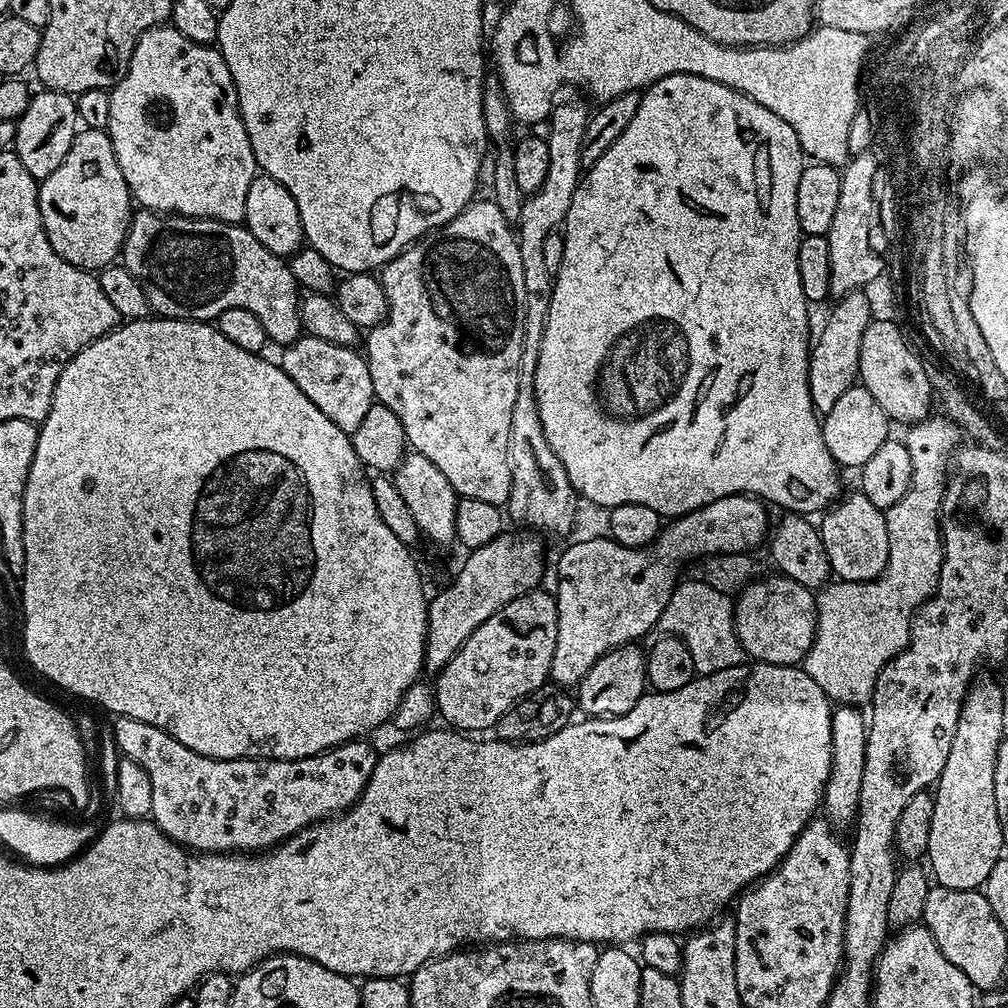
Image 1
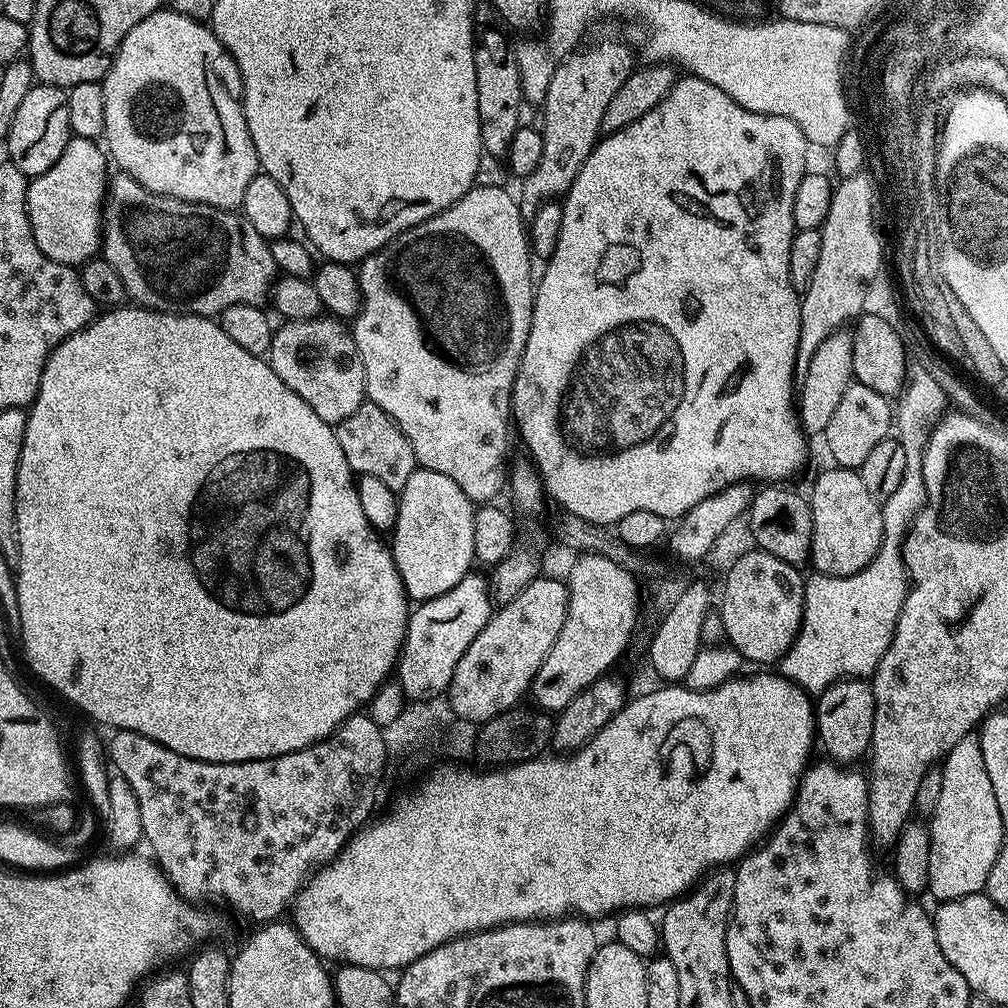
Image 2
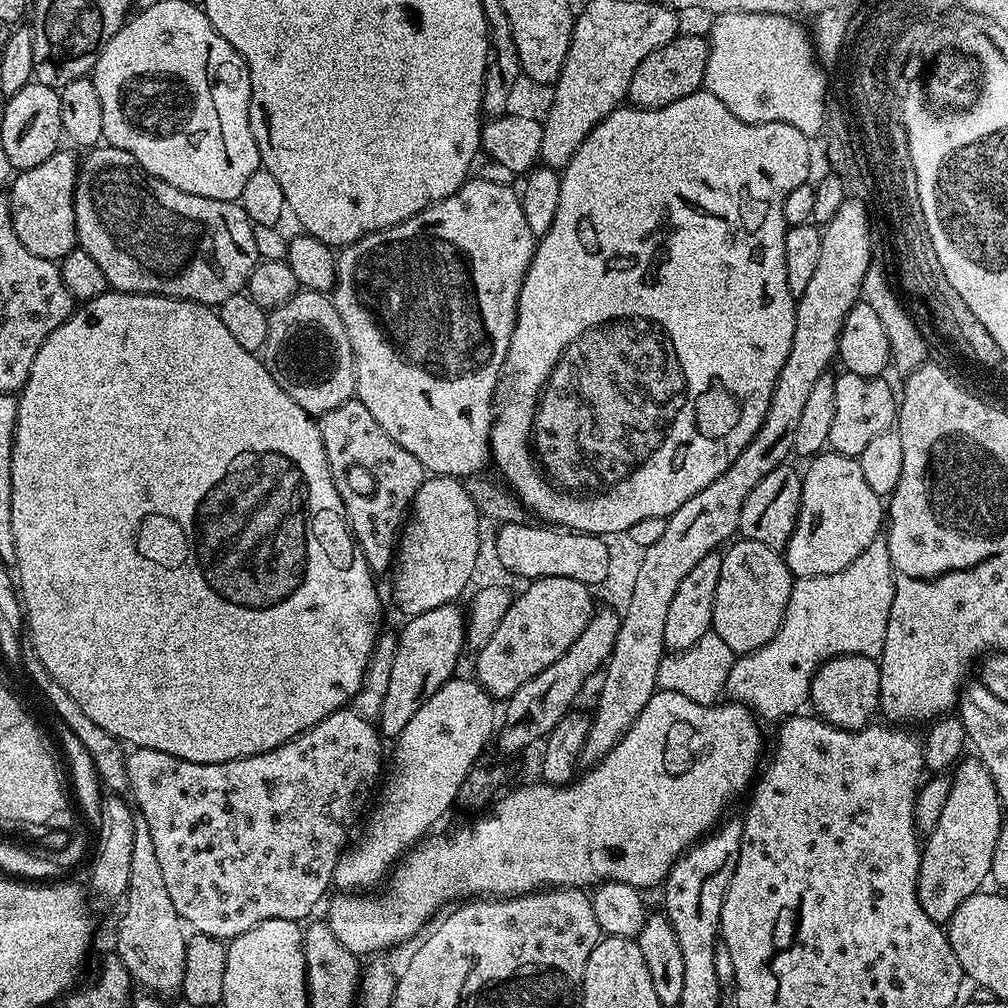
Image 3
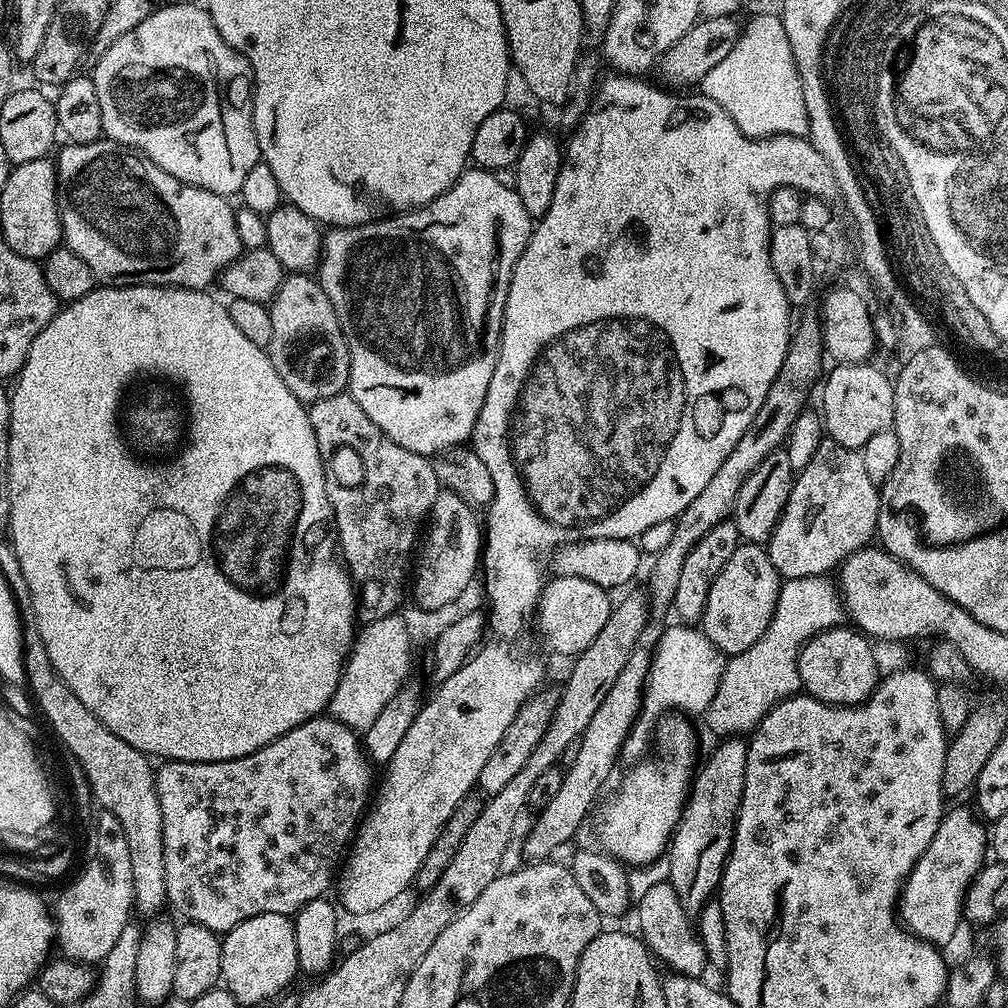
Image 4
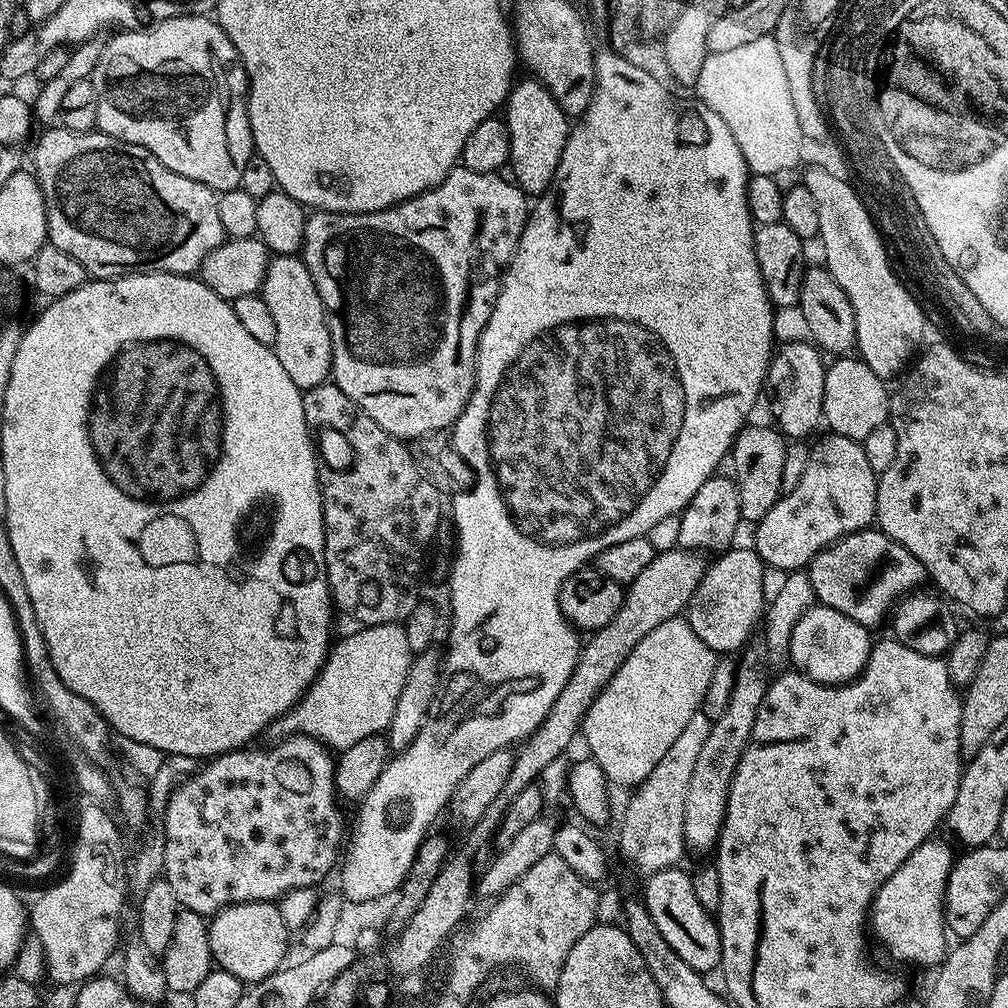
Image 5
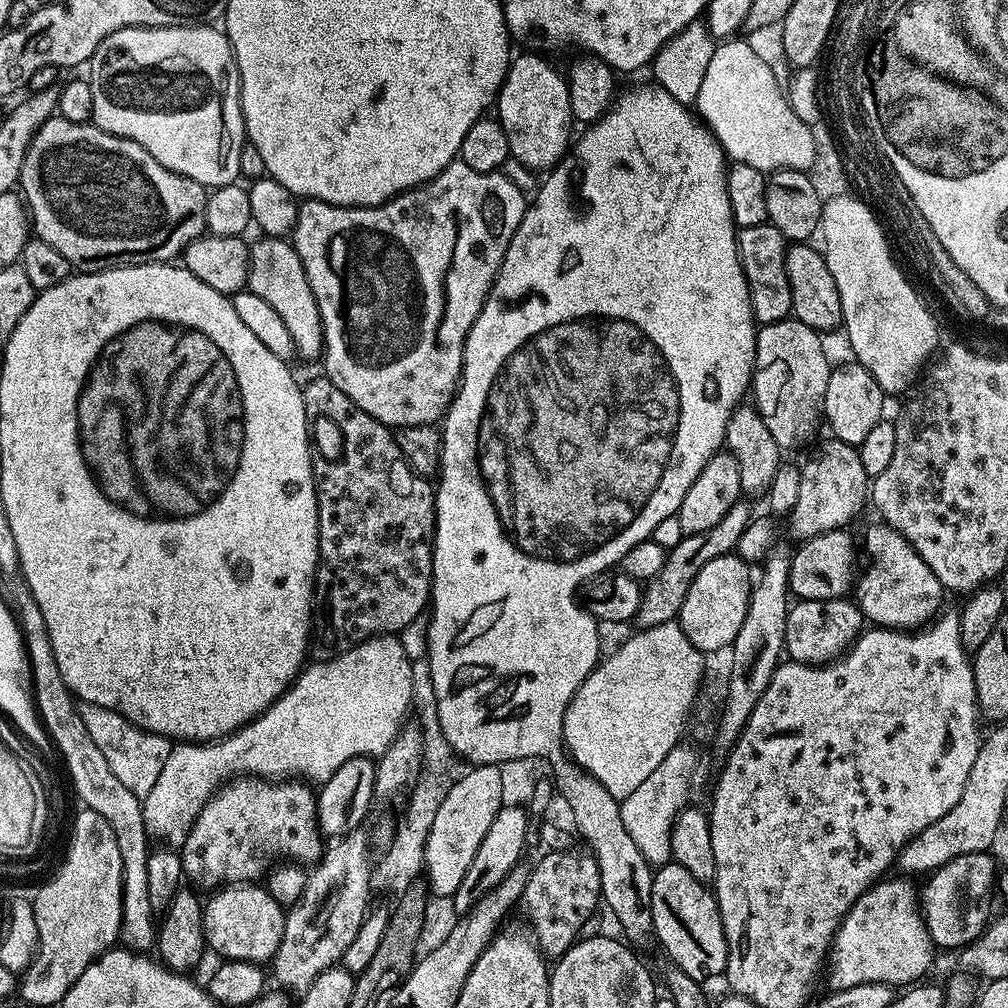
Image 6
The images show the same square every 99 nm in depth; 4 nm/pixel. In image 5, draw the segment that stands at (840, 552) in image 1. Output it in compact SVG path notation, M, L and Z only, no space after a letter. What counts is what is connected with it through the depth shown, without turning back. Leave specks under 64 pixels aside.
M827 434L808 450L806 470L802 474L802 482L794 486L794 490L784 492L780 500L755 525L756 544L754 550L769 569L804 570L809 562L824 548L831 548L843 536L852 532L863 532L876 518L876 485L878 473L870 470L870 462L866 462L866 454L861 441L851 440L845 436Z

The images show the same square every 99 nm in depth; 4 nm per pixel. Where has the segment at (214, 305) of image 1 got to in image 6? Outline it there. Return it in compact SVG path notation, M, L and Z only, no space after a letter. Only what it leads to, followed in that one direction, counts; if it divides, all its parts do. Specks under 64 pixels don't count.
M54 114L47 122L32 136L28 149L25 150L25 157L22 159L18 192L22 197L26 211L30 217L30 228L35 239L42 242L50 242L66 262L70 262L73 269L80 272L103 272L106 268L122 268L126 264L159 264L161 262L172 262L183 253L184 247L192 240L205 235L206 229L204 219L206 218L206 202L208 192L204 185L186 178L182 174L174 174L162 166L138 142L130 142L126 138L118 138L109 132L103 132L95 124L75 124L59 114Z

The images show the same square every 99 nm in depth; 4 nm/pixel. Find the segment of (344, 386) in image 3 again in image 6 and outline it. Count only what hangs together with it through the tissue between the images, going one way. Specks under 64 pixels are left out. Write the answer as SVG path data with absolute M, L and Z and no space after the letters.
M265 235L259 239L251 241L248 250L247 291L258 294L258 298L266 301L281 316L286 330L290 330L290 338L294 338L297 357L319 361L324 351L324 327L302 258L298 258L296 248L287 239Z

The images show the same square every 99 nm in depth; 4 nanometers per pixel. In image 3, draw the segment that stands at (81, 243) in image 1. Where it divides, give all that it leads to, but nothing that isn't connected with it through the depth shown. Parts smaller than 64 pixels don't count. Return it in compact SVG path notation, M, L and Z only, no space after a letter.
M58 150L50 154L46 162L23 169L11 181L10 191L7 193L14 234L18 234L18 242L22 242L22 246L26 246L30 254L38 254L38 258L57 262L63 260L64 255L78 244L74 218L78 156L75 156L75 151L64 151Z

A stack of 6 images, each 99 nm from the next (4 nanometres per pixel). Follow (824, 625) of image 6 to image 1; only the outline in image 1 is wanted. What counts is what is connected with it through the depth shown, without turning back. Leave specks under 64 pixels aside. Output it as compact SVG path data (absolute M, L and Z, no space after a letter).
M840 706L832 713L832 769L828 781L824 784L822 801L826 819L833 829L851 829L856 823L856 812L860 808L862 794L862 770L866 766L866 742L868 741L868 725L859 707Z

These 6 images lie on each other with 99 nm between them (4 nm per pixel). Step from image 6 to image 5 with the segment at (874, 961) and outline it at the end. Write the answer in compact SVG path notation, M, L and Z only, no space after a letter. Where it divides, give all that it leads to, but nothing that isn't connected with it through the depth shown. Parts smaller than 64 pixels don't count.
M930 838L878 890L872 899L870 913L870 932L884 943L884 948L896 960L905 960L908 964L921 964L928 968L943 964L950 951L949 933L944 921L944 895L947 892L947 880L954 863L954 853L948 844L937 838Z

